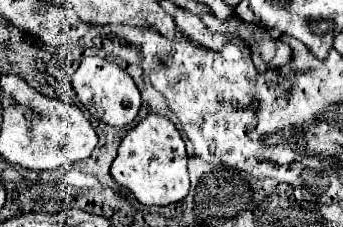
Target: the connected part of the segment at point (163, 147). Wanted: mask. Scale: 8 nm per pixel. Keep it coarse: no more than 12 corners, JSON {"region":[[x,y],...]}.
{"region":[[145,116],[111,164],[117,184],[145,206],[189,192],[175,124]]}

